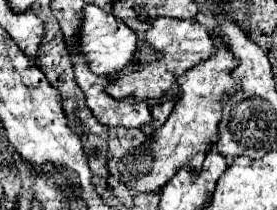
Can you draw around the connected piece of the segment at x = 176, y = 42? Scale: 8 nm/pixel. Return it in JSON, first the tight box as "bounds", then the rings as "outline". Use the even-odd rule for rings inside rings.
{"bounds":[105,17,215,101],"outline":[[[159,17],[151,23],[151,29],[145,33],[145,39],[157,51],[161,51],[163,57],[159,61],[149,63],[147,67],[133,67],[131,71],[117,71],[113,75],[115,81],[105,89],[111,97],[123,99],[127,95],[135,95],[137,101],[141,101],[141,99],[161,99],[161,97],[177,91],[177,77],[185,75],[193,65],[199,65],[199,61],[207,61],[215,53],[211,33],[197,19],[179,21],[179,19]]]}

